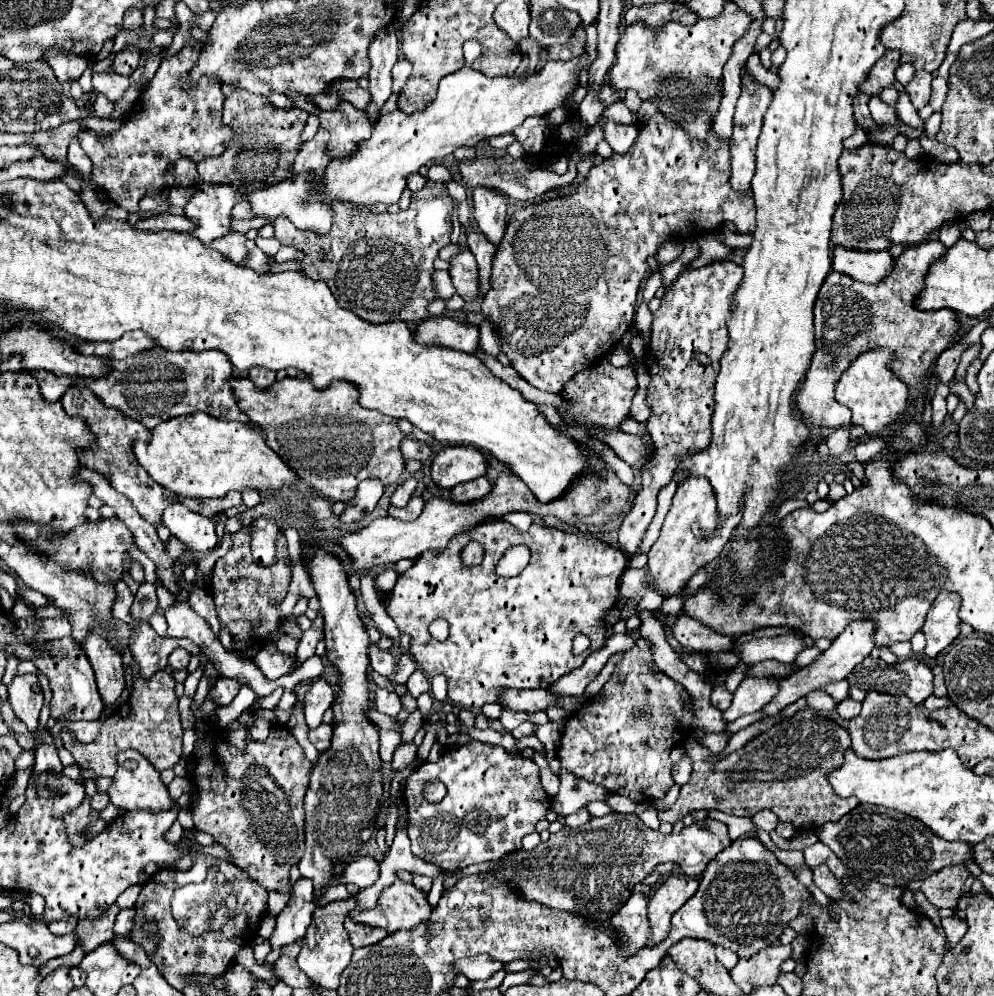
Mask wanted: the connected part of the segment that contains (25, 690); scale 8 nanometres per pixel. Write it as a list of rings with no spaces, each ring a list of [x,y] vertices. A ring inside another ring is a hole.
[[[24,674],[24,676],[14,676],[12,684],[8,686],[10,694],[10,704],[16,712],[16,716],[26,724],[28,732],[36,732],[38,728],[38,716],[42,710],[42,694],[36,694],[32,686],[38,682],[36,674]]]

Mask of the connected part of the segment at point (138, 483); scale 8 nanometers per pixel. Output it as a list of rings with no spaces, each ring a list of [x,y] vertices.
[[[70,386],[60,402],[62,402],[66,414],[82,416],[88,422],[88,428],[96,434],[96,450],[92,454],[84,454],[84,464],[90,470],[98,470],[110,482],[110,486],[114,490],[118,490],[120,494],[124,494],[134,504],[134,508],[138,510],[138,514],[144,520],[148,520],[152,526],[162,524],[162,512],[164,512],[164,508],[170,506],[170,504],[174,504],[176,498],[164,496],[162,486],[156,484],[148,476],[148,472],[136,462],[136,456],[134,456],[134,450],[132,450],[132,444],[136,440],[148,442],[150,440],[150,432],[144,426],[140,426],[140,422],[130,420],[124,414],[120,414],[118,410],[104,406],[96,396],[92,396],[92,392],[88,388]]]

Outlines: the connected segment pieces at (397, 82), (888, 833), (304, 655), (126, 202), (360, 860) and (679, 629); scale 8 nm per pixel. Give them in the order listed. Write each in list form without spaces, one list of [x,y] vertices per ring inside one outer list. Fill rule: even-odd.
[[[402,58],[402,60],[398,60],[398,62],[394,64],[394,68],[392,68],[392,80],[394,80],[392,92],[394,92],[394,94],[400,94],[404,82],[406,82],[408,76],[410,76],[410,70],[412,70],[412,66],[410,66],[410,62],[408,62],[406,58]]]
[[[858,804],[838,822],[826,822],[818,830],[818,840],[826,844],[842,864],[864,880],[878,880],[886,886],[906,886],[912,880],[924,880],[944,866],[964,864],[972,854],[966,842],[948,842],[932,834],[920,820],[896,810]]]
[[[311,627],[303,632],[296,651],[298,665],[302,664],[307,658],[315,654],[315,649],[320,640],[324,637],[324,630]]]
[[[190,40],[178,54],[160,64],[156,76],[140,94],[138,108],[132,108],[126,118],[126,134],[110,134],[110,142],[100,142],[90,130],[80,134],[80,144],[92,160],[90,182],[128,212],[138,212],[138,200],[160,190],[172,162],[186,156],[198,164],[208,156],[220,156],[234,136],[232,128],[222,122],[224,94],[218,78],[204,76],[192,82],[190,90],[182,88],[184,82],[190,82],[188,74],[198,60],[200,48],[200,42]]]
[[[358,856],[342,870],[342,884],[356,884],[360,890],[372,886],[378,880],[378,862],[368,856]]]
[[[680,614],[678,620],[672,624],[672,636],[686,648],[698,652],[726,652],[732,640],[724,634],[716,634],[714,630],[706,628],[698,620],[690,618],[688,614]]]

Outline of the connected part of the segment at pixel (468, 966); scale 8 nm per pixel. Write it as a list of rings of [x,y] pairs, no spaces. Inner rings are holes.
[[[480,954],[480,956],[472,956],[472,958],[462,958],[456,962],[456,970],[464,976],[468,976],[470,980],[488,980],[492,974],[496,974],[498,970],[502,970],[504,964]]]

